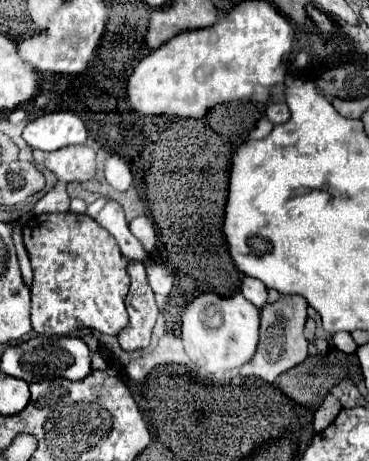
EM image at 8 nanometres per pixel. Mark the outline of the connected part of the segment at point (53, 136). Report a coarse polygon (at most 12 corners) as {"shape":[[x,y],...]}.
{"shape":[[75,113],[37,117],[23,131],[27,145],[55,151],[83,145],[89,133]]}

